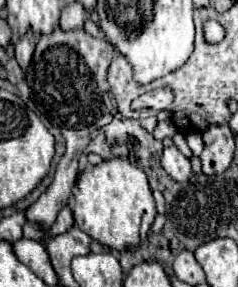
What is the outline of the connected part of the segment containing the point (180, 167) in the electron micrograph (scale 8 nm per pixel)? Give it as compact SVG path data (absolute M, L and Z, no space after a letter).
M169 146L163 150L161 156L161 166L165 168L165 172L177 180L177 182L185 182L191 176L191 164L189 158L185 158L177 146Z

